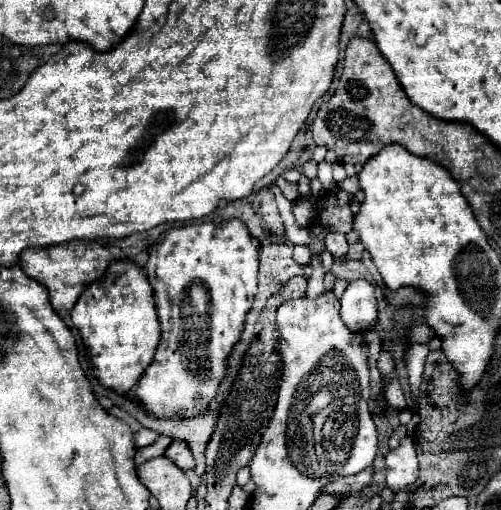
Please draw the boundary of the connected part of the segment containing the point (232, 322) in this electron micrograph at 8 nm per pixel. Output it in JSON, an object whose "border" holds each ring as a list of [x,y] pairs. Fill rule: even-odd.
{"border":[[[236,218],[172,228],[164,234],[160,244],[154,244],[148,250],[146,276],[154,288],[162,338],[154,362],[146,368],[138,382],[136,398],[154,418],[184,420],[198,416],[206,412],[208,404],[216,396],[218,386],[226,376],[226,360],[240,340],[246,314],[252,308],[258,282],[258,242],[248,234],[246,224]]]}

